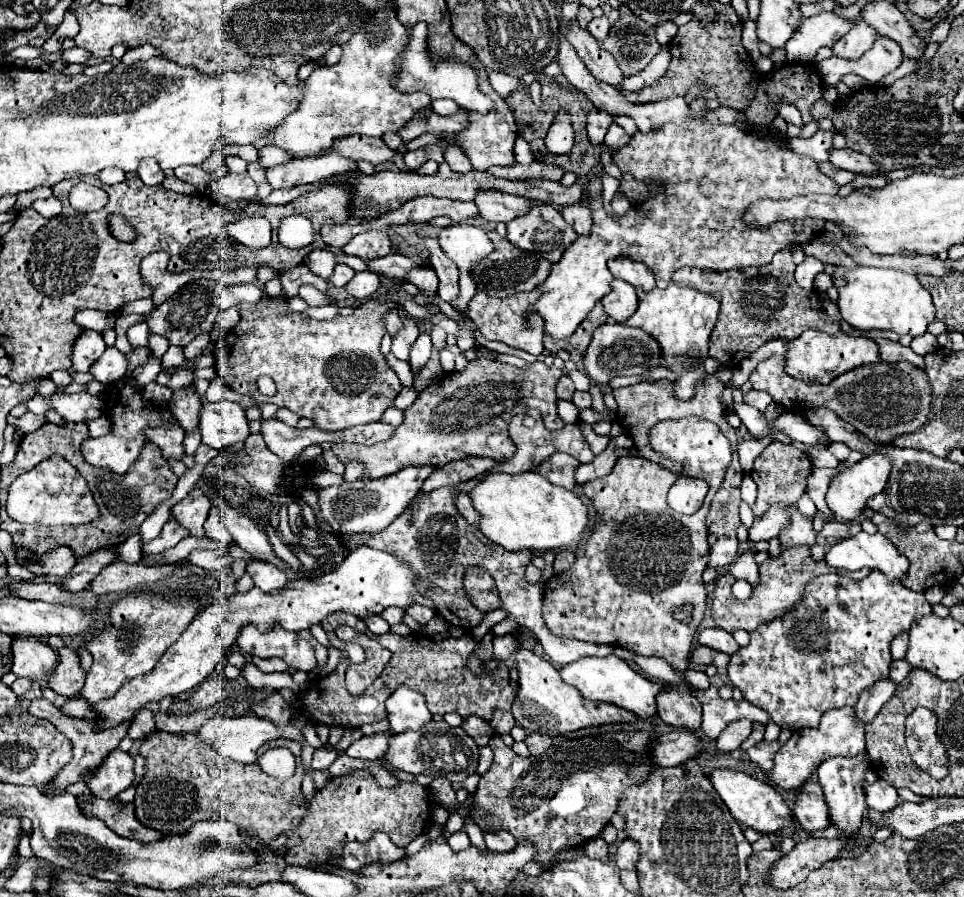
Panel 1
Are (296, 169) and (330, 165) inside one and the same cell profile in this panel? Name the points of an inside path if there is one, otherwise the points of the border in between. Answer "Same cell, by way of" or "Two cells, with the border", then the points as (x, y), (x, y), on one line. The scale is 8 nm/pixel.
Same cell, by way of (313, 168)

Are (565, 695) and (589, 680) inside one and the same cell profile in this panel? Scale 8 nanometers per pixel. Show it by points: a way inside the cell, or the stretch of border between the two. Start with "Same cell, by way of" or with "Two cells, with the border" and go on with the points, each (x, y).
Two cells, with the border (558, 667), (560, 677), (564, 680), (564, 683), (577, 688), (585, 698), (626, 708), (634, 712), (639, 718)

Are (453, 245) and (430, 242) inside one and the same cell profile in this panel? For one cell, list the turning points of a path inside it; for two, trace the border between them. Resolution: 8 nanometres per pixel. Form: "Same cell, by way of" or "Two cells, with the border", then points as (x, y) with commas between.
Two cells, with the border (438, 236), (439, 244), (441, 245), (443, 252), (446, 252), (447, 256), (451, 257), (451, 260), (455, 262), (460, 271), (460, 293), (453, 305)

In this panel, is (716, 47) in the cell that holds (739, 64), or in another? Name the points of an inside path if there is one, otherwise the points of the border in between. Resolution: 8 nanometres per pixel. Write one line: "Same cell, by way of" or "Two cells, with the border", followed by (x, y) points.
Same cell, by way of (727, 55)

